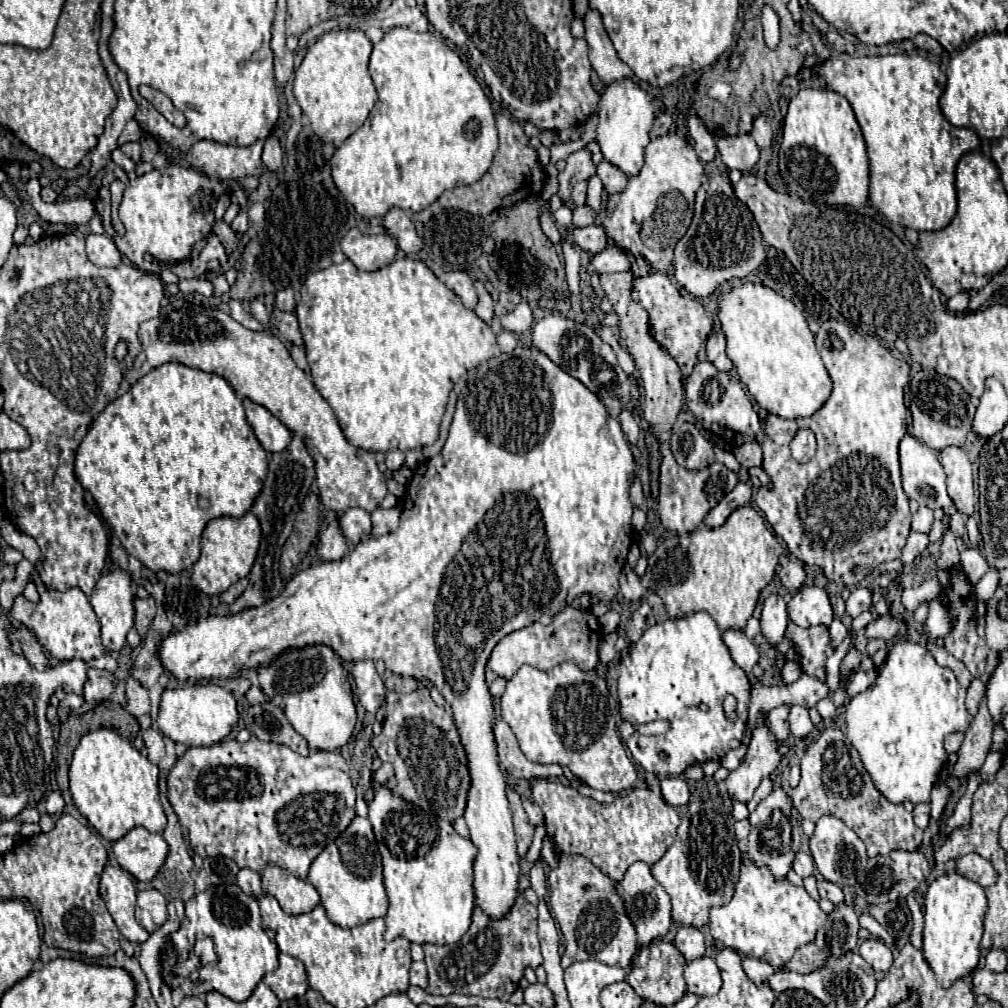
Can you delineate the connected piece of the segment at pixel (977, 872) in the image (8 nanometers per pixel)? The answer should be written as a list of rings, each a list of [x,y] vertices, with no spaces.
[[[969,853],[969,855],[963,855],[957,859],[957,865],[955,865],[955,871],[971,881],[975,881],[977,885],[981,887],[989,887],[995,883],[997,875],[991,867],[991,863],[975,853]]]

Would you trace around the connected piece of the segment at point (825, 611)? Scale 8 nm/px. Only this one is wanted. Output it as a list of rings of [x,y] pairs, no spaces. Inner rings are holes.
[[[801,587],[787,603],[787,613],[789,619],[799,627],[829,627],[833,621],[833,609],[827,591],[821,587]]]

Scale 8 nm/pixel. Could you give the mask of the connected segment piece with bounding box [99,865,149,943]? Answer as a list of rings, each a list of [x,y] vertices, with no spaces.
[[[107,865],[101,875],[101,897],[121,931],[121,935],[133,943],[145,943],[149,933],[135,921],[137,887],[133,877],[119,865]]]

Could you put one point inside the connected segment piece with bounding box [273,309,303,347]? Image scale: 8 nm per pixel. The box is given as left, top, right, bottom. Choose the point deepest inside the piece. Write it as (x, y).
(286, 322)

